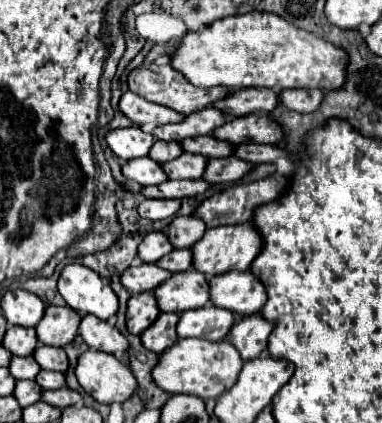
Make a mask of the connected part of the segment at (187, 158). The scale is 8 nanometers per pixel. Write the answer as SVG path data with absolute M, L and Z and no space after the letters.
M182 153L178 159L162 165L168 179L200 179L204 175L208 159L204 155Z

